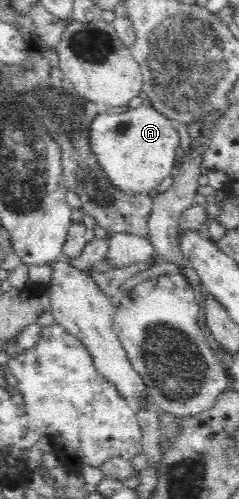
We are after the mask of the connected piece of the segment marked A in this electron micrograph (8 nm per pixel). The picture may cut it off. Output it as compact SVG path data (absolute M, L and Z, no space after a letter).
M147 103L120 114L112 114L103 108L91 124L91 138L98 164L111 182L126 193L156 189L171 175L180 144L174 122Z

